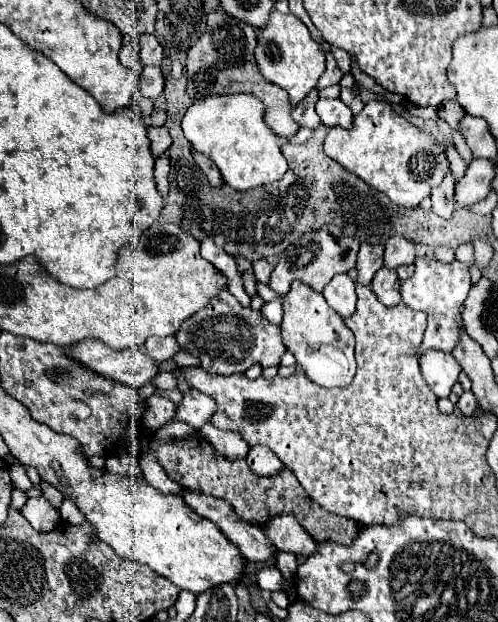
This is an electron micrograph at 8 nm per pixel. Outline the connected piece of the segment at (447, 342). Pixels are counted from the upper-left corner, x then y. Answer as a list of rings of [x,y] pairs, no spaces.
[[[420,255],[414,259],[414,275],[410,279],[406,279],[400,285],[400,293],[402,293],[402,303],[414,311],[422,311],[426,313],[428,319],[428,327],[424,333],[424,341],[417,349],[418,354],[426,349],[440,349],[444,353],[450,353],[460,339],[460,331],[462,331],[462,303],[468,297],[472,283],[470,283],[470,273],[468,273],[468,265],[454,259],[452,263],[440,263],[434,257],[426,257]]]

